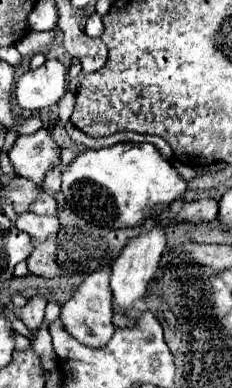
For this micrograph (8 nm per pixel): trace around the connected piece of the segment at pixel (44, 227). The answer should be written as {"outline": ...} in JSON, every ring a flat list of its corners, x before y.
{"outline":[[24,213,18,217,16,221,16,227,24,233,28,233,30,237,38,239,38,241,44,241,46,237,58,233,60,229,60,221,58,217,42,217,42,215,34,215,34,213]]}

